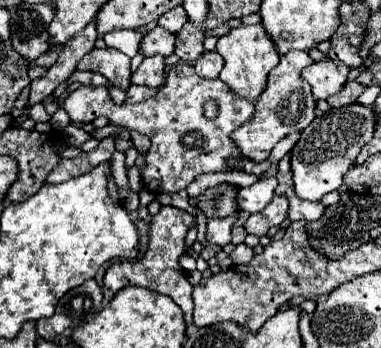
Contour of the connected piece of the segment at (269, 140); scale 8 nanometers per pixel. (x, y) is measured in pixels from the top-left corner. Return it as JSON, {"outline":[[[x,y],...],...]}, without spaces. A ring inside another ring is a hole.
{"outline":[[[291,51],[287,55],[281,55],[279,65],[271,69],[271,73],[267,75],[267,87],[255,103],[253,119],[237,127],[231,135],[241,155],[247,157],[249,161],[253,163],[265,161],[275,143],[279,143],[285,135],[293,131],[303,131],[315,119],[315,99],[311,95],[311,87],[299,77],[301,69],[307,67],[309,63],[313,63],[313,59],[305,51]]]}

